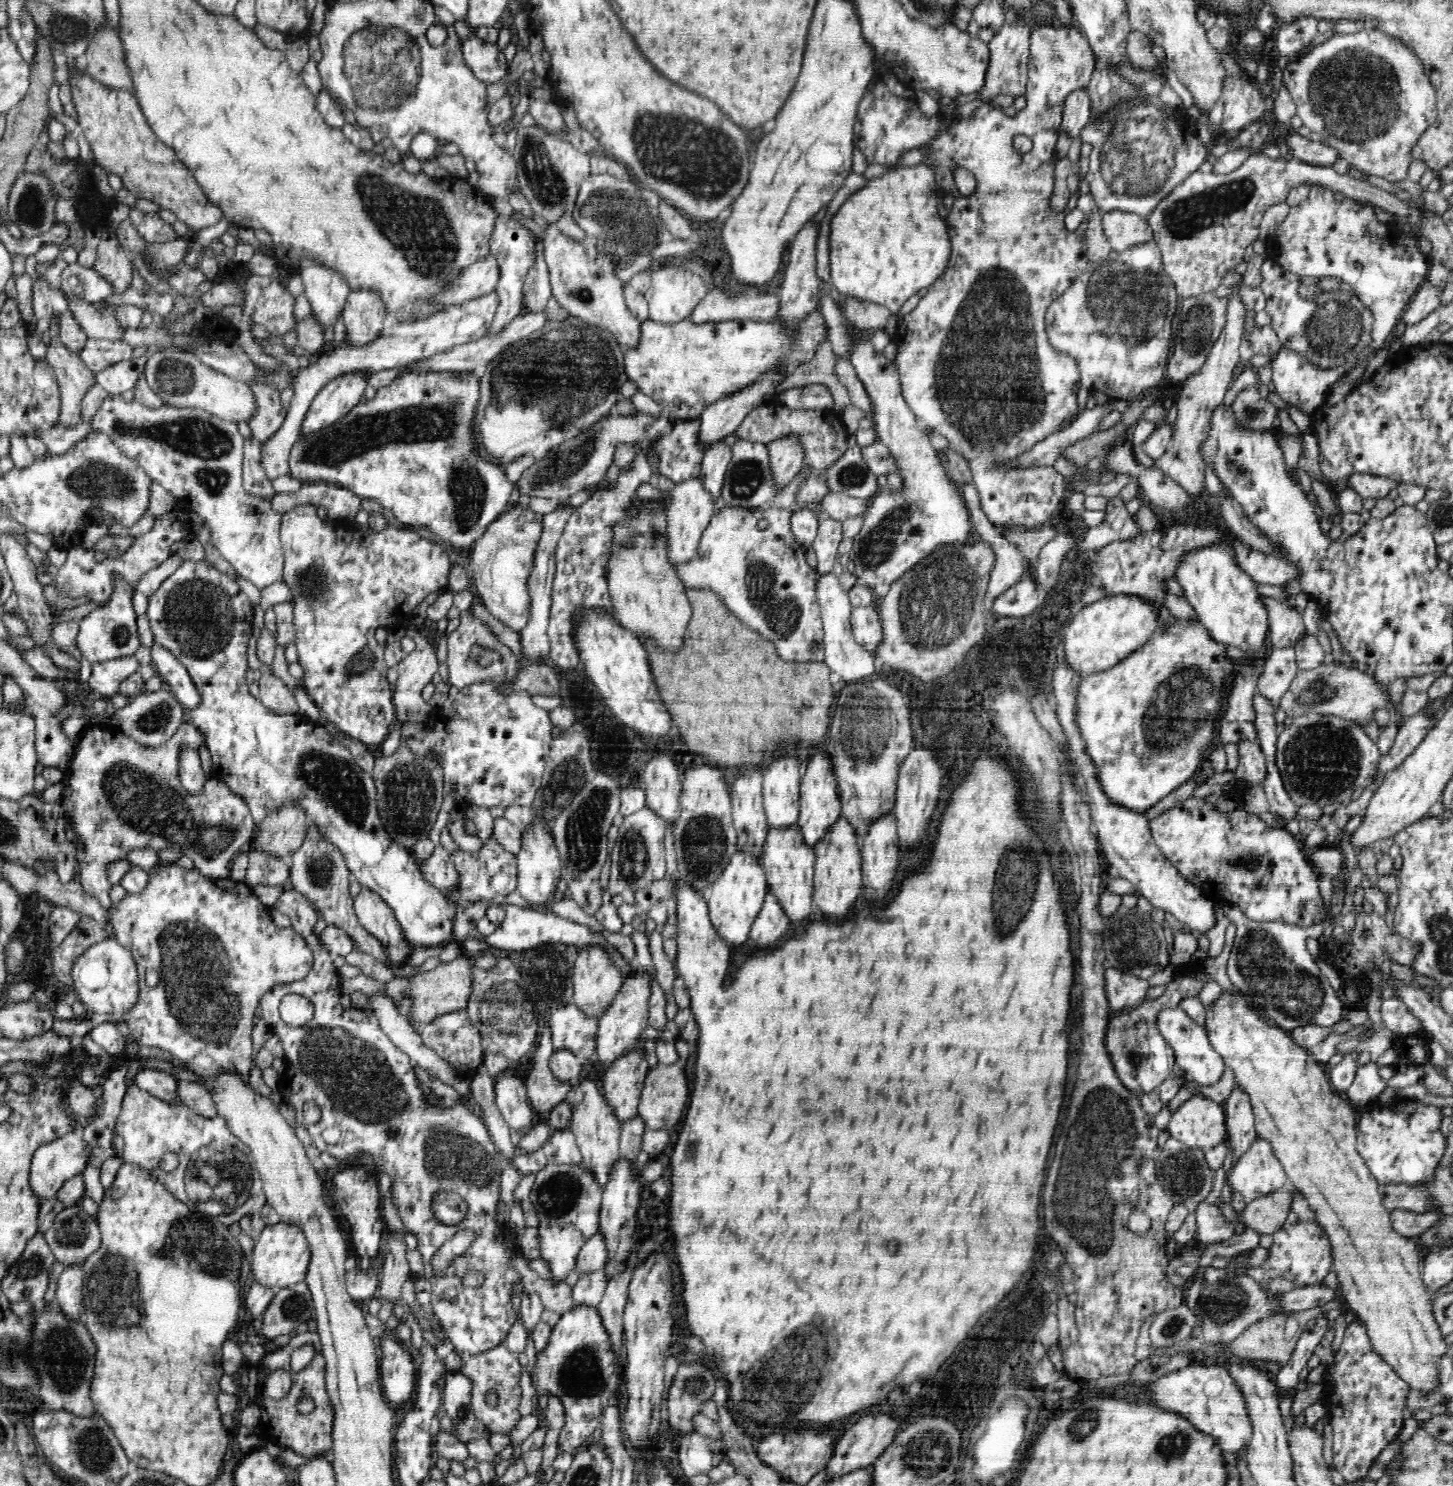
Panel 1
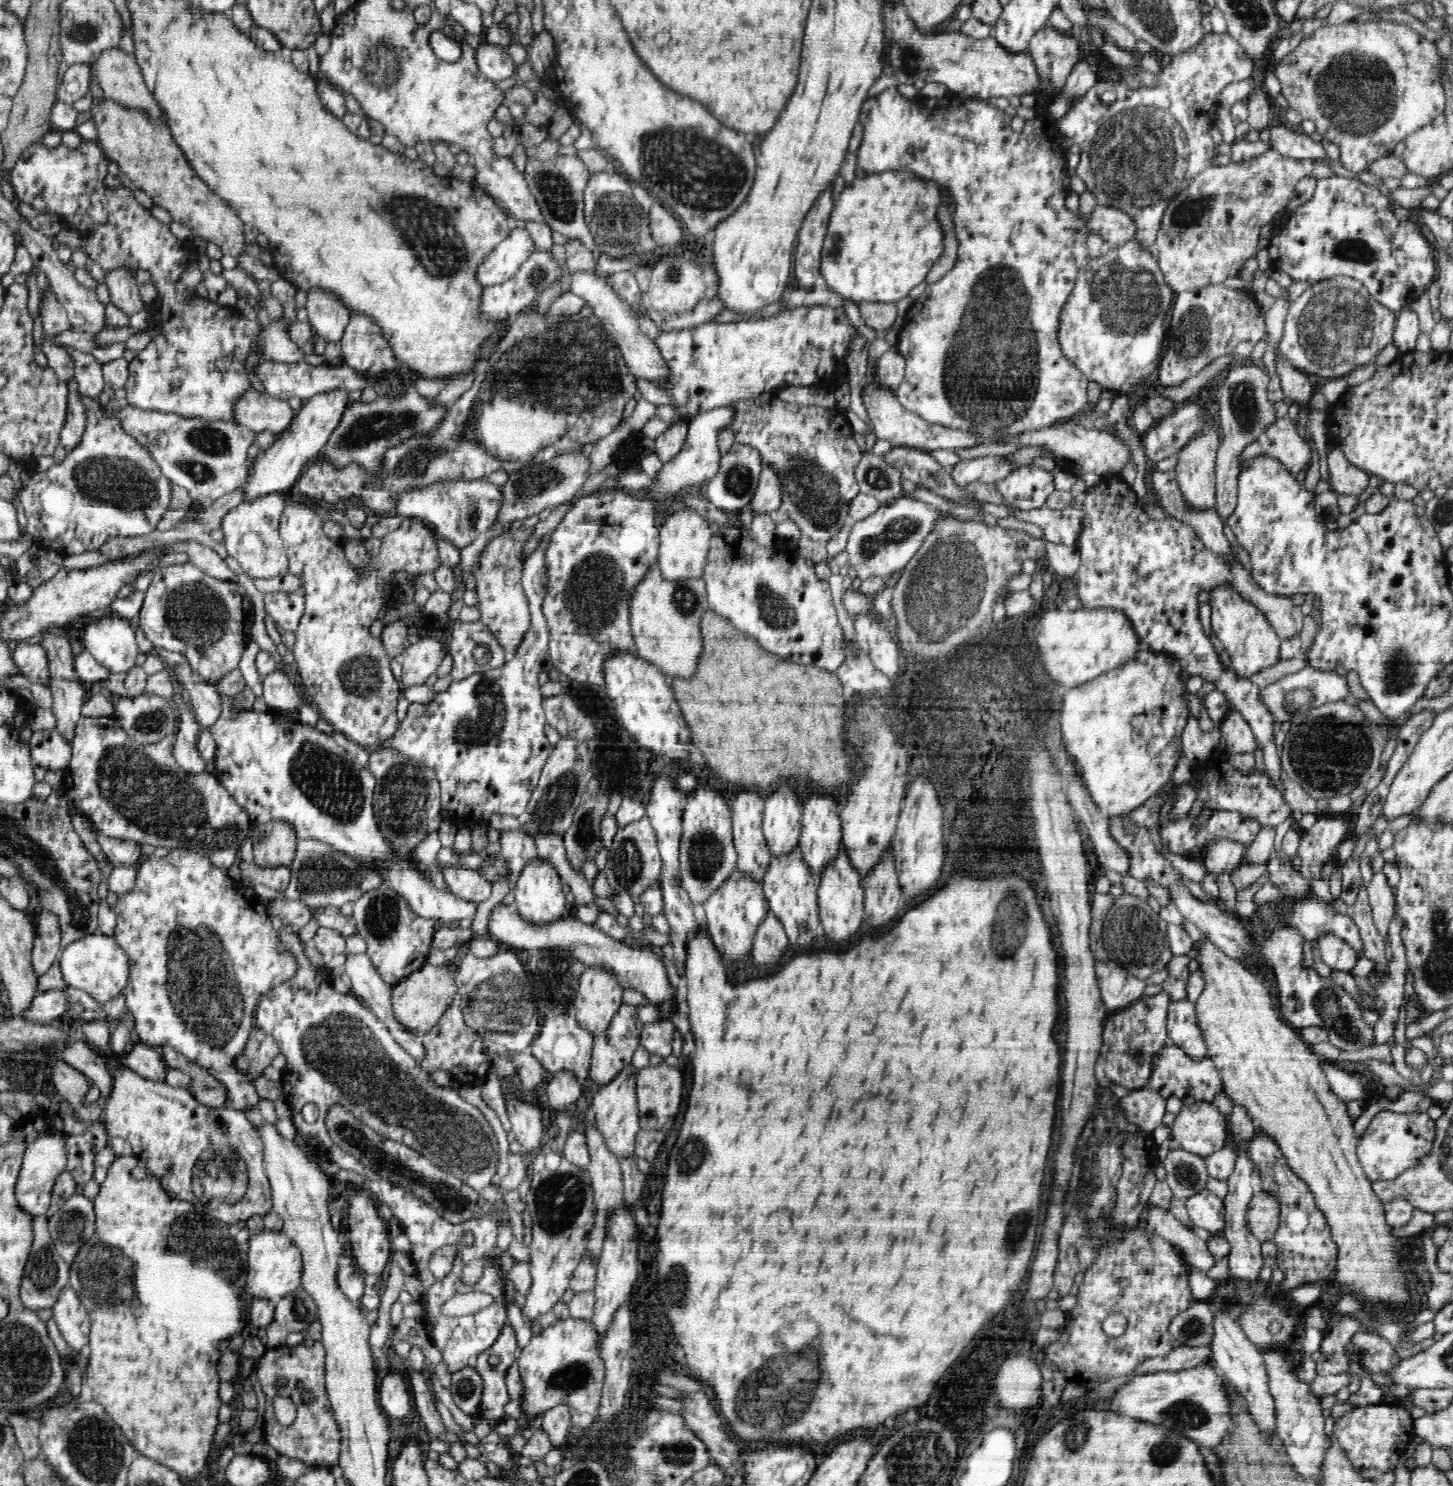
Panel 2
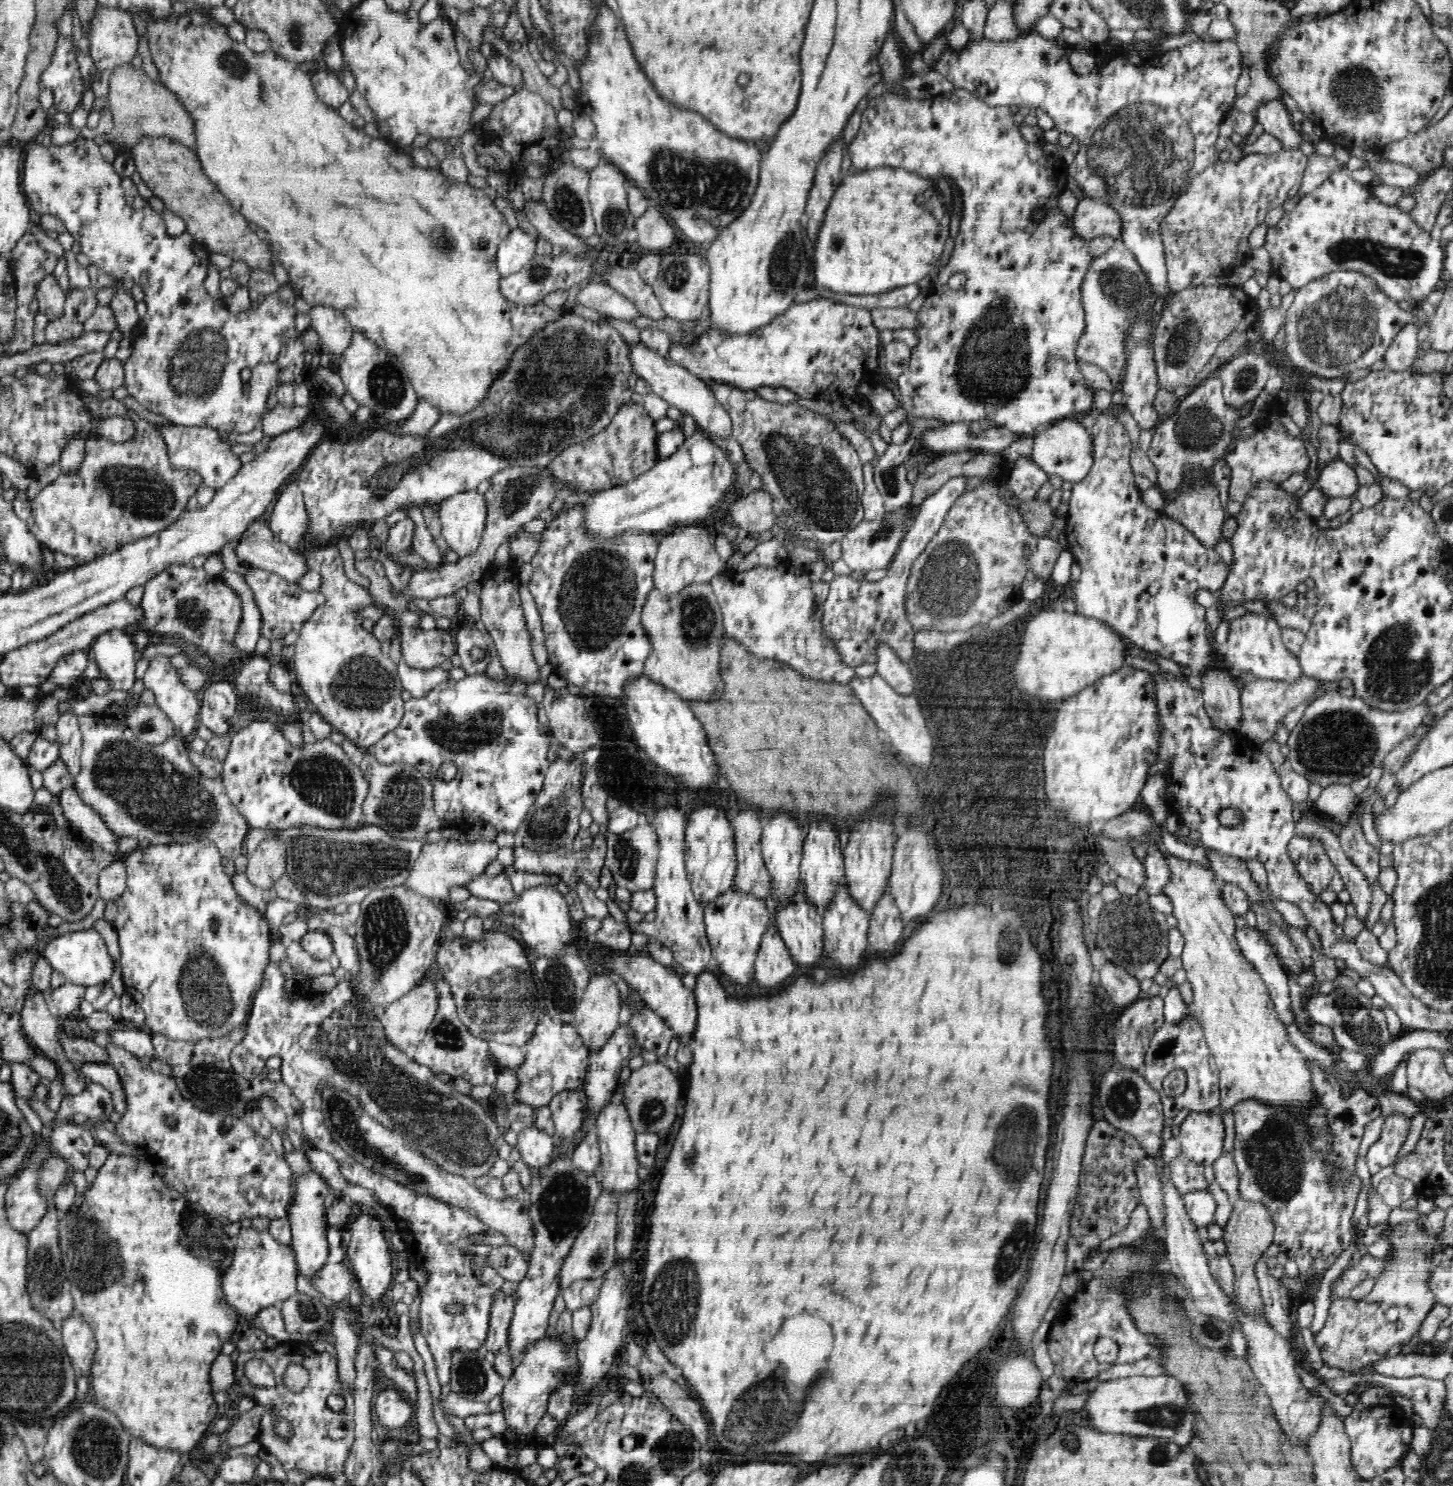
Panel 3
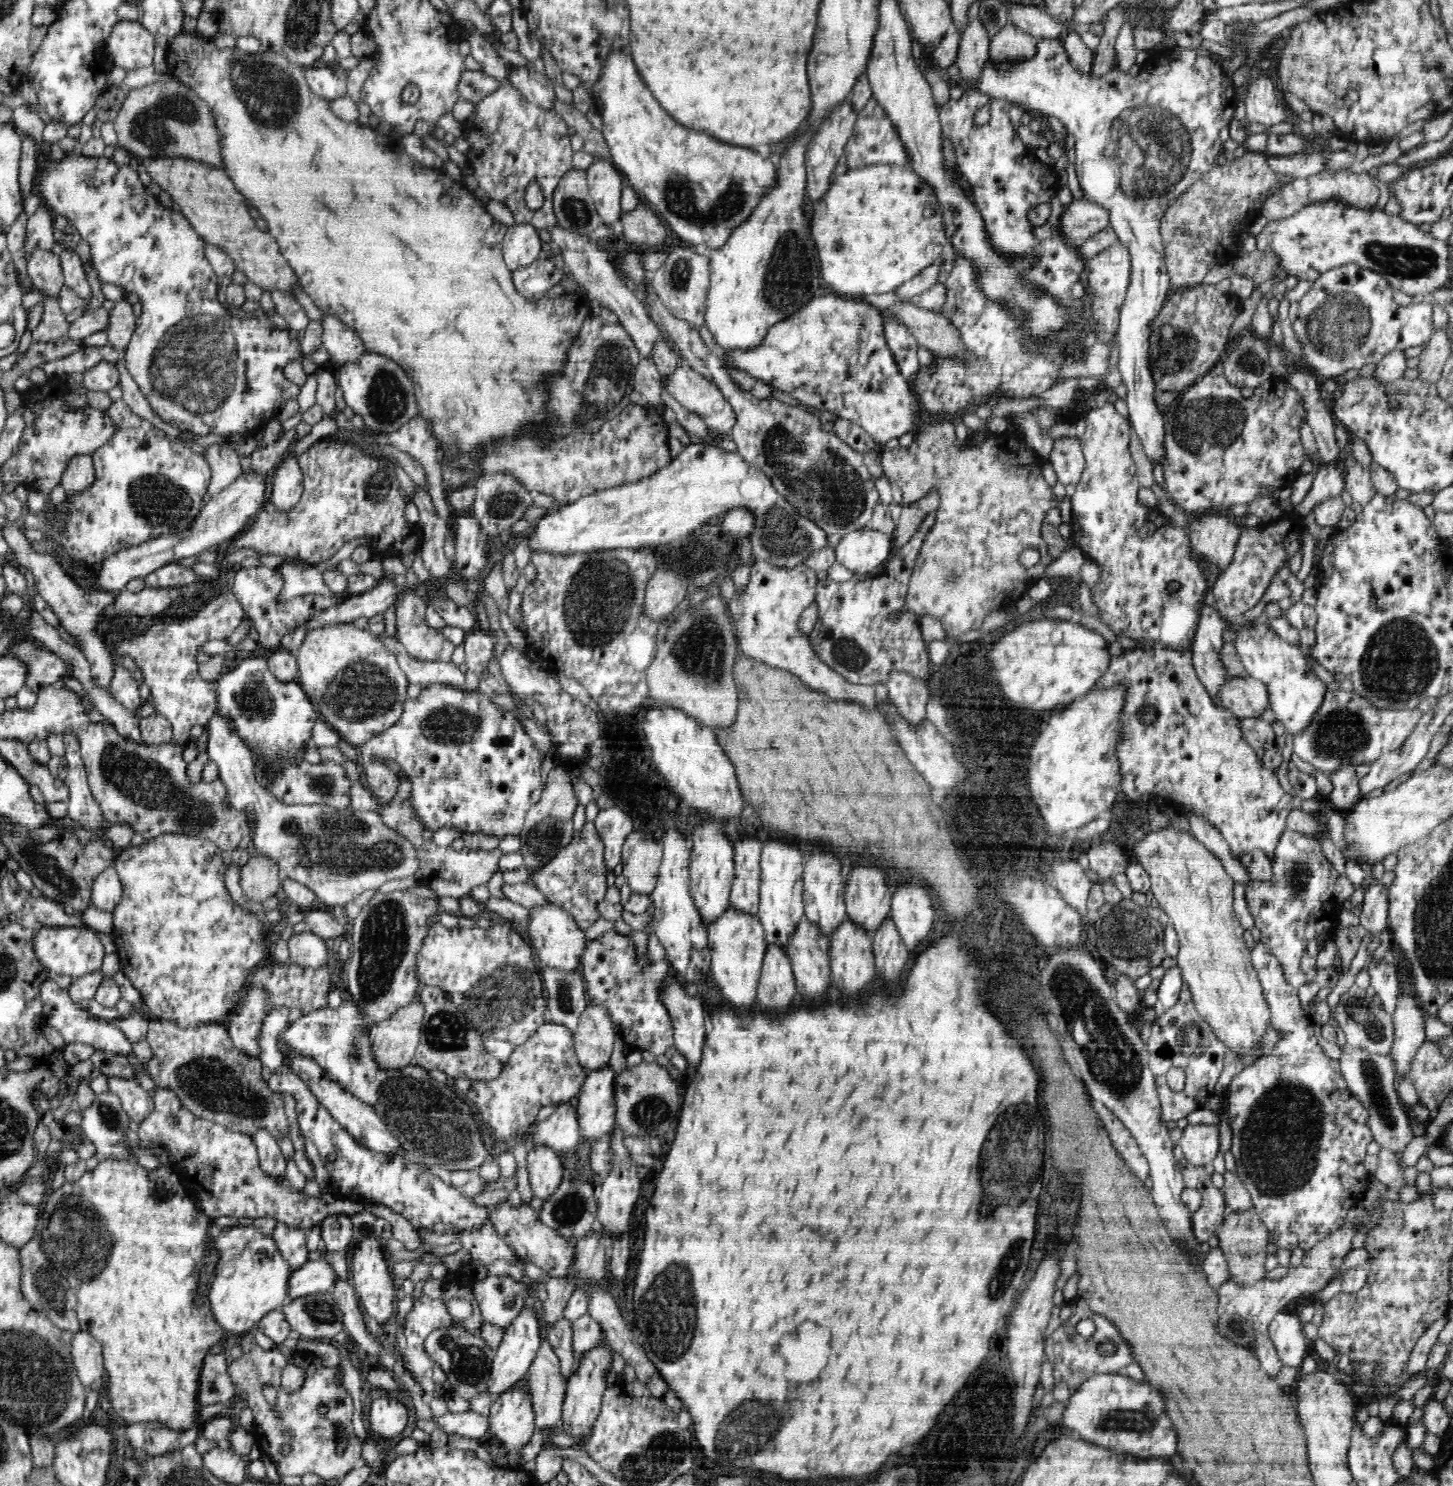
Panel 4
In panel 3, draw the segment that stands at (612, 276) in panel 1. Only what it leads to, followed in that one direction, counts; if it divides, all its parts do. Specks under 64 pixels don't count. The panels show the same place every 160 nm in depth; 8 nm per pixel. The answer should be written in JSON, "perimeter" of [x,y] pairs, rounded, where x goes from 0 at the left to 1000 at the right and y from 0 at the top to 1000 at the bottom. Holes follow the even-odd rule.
{"perimeter":[[[439,230],[432,234],[434,242],[436,243],[436,250],[447,258],[450,264],[456,268],[461,273],[468,277],[475,278],[480,287],[494,295],[501,295],[504,292],[503,280],[493,270],[491,262],[480,253],[476,252],[473,248],[466,246],[460,239],[454,239],[443,231]]]}

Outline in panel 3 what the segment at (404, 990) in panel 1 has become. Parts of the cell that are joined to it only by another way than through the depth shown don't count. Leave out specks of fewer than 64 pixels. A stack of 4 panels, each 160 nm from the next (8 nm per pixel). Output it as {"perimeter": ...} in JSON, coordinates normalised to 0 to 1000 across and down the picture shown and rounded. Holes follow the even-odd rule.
{"perimeter":[[[299,653],[296,654],[288,664],[261,682],[265,698],[274,707],[279,708],[281,705],[287,705],[292,700],[301,680],[301,667],[299,663],[300,659],[301,659],[301,655]]]}

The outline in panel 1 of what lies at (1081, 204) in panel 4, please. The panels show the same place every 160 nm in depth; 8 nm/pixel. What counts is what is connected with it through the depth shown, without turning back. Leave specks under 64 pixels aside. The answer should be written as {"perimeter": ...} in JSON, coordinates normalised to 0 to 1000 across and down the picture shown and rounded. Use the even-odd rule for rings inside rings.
{"perimeter":[[[763,142],[758,143],[758,155],[765,164],[765,168],[772,170],[780,165],[794,162],[793,153],[785,145]]]}

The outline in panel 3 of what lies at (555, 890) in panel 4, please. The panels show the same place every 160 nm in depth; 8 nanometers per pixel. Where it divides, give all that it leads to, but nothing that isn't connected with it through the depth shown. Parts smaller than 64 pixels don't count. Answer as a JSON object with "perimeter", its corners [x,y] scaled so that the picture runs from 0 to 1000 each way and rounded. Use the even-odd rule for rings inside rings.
{"perimeter":[[[412,561],[408,563],[408,567],[401,573],[394,573],[393,571],[385,570],[383,572],[380,573],[369,573],[368,571],[364,571],[363,570],[355,567],[353,569],[353,575],[354,579],[352,581],[354,583],[354,585],[359,585],[359,587],[364,587],[368,588],[383,588],[386,592],[385,595],[387,598],[387,603],[390,605],[390,607],[392,610],[392,614],[393,617],[396,620],[402,620],[404,616],[404,614],[402,614],[401,608],[398,605],[398,595],[403,595],[407,599],[410,599],[413,597],[413,588],[414,584],[416,583],[416,575],[418,573],[418,565],[416,563]]]}

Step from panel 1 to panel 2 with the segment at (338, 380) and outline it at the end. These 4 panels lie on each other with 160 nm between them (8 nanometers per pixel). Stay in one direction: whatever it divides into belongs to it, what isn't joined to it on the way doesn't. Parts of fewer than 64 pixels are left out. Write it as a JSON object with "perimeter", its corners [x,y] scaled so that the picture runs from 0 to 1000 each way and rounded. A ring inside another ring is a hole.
{"perimeter":[[[235,262],[226,262],[209,271],[200,287],[193,291],[180,306],[175,308],[166,326],[167,338],[176,338],[180,335],[186,335],[193,330],[200,330],[203,327],[209,315],[221,304],[228,290],[234,285],[240,273],[240,264]]]}

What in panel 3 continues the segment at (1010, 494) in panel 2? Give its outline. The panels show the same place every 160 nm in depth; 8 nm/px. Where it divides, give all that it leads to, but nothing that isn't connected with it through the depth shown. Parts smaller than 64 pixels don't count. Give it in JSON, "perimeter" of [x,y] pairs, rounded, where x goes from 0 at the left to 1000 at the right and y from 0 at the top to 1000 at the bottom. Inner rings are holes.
{"perimeter":[[[701,307],[699,310],[699,318],[694,326],[701,336],[712,336],[717,326],[721,325],[722,320],[709,308]]]}

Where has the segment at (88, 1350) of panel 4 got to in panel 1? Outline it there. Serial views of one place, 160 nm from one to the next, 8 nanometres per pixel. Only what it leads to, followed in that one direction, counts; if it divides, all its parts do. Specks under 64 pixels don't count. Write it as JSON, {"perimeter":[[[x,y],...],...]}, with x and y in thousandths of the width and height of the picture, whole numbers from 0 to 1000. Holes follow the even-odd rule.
{"perimeter":[[[56,851],[45,853],[39,861],[38,876],[46,889],[52,888],[58,882],[57,865],[58,855],[56,855]]]}

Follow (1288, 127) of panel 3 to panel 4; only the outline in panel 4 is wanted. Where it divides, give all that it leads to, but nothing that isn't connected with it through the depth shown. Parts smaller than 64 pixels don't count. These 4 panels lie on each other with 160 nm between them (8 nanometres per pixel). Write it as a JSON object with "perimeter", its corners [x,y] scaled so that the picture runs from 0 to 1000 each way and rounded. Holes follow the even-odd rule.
{"perimeter":[[[867,51],[859,62],[858,81],[859,84],[867,83],[875,85],[884,82],[885,73],[881,71],[880,63],[874,51]]]}

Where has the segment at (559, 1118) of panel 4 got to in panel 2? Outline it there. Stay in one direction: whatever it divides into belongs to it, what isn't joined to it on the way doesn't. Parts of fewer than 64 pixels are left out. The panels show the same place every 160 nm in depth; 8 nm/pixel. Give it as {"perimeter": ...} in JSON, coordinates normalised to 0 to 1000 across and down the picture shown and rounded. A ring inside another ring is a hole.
{"perimeter":[[[384,722],[379,726],[376,729],[377,743],[381,747],[381,751],[384,749],[392,748],[394,750],[396,746],[396,742],[401,736],[401,728],[396,727],[394,722]]]}

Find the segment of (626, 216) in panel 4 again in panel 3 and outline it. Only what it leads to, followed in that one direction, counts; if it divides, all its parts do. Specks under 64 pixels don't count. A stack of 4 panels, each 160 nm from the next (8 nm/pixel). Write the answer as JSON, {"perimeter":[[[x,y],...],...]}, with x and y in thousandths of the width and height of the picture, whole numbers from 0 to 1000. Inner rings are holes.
{"perimeter":[[[447,140],[438,147],[436,154],[439,157],[439,164],[442,167],[451,168],[454,170],[461,166],[465,160],[464,153],[451,140]]]}

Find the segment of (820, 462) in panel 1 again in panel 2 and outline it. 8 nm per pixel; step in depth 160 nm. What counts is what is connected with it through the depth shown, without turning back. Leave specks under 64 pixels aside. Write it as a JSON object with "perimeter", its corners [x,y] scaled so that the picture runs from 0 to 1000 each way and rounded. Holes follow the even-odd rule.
{"perimeter":[[[529,263],[504,270],[502,275],[504,277],[502,287],[505,290],[506,297],[522,302],[525,314],[531,314],[535,324],[537,325],[538,341],[541,342],[543,349],[550,354],[553,361],[568,366],[582,353],[586,352],[584,341],[585,336],[592,332],[587,319],[593,303],[588,297],[588,292],[582,282],[582,277],[540,271]]]}

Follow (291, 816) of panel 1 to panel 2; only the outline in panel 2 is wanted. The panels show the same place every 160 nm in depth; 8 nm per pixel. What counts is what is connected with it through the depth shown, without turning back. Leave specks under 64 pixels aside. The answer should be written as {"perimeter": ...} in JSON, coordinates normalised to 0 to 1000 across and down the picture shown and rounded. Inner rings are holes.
{"perimeter":[[[191,552],[179,557],[173,556],[171,565],[174,568],[175,580],[178,583],[183,585],[200,583],[206,567],[199,555]]]}

